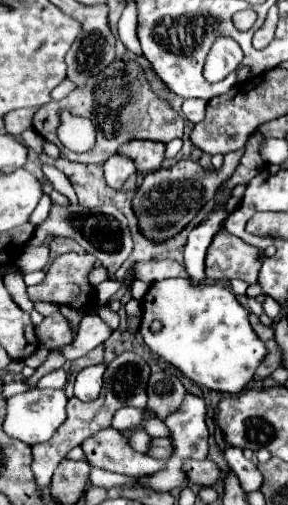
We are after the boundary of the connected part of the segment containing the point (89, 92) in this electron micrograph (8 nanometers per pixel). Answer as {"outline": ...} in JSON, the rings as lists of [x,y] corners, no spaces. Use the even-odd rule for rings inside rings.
{"outline":[[[116,59],[102,73],[98,73],[98,77],[90,77],[90,81],[86,81],[84,89],[76,87],[62,101],[50,101],[50,103],[42,105],[32,117],[32,129],[38,131],[44,139],[52,141],[60,149],[60,153],[64,157],[68,157],[70,161],[78,161],[78,163],[86,163],[86,165],[88,163],[100,165],[112,153],[116,153],[116,149],[120,145],[124,145],[130,139],[148,139],[148,141],[160,141],[160,143],[168,143],[172,139],[182,139],[184,119],[172,109],[172,105],[168,101],[164,101],[158,93],[152,91],[150,83],[146,79],[146,73],[138,61]],[[98,99],[106,99],[106,105],[102,105]],[[64,107],[70,109],[72,115],[86,117],[86,119],[94,121],[96,143],[90,151],[74,153],[60,143],[60,139],[56,135],[56,129],[60,125],[58,109],[64,109]]]}

